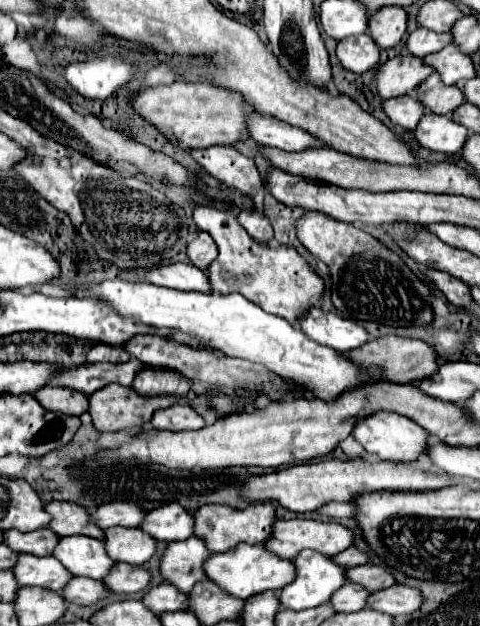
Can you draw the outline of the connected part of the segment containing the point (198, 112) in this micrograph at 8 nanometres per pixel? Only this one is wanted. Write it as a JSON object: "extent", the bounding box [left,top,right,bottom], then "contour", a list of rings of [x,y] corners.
{"extent":[133,82,255,148],"contour":[[[173,82],[173,84],[161,84],[155,88],[139,90],[133,98],[135,110],[155,124],[171,142],[177,140],[177,146],[181,148],[209,148],[209,146],[231,146],[241,140],[241,134],[247,134],[247,116],[255,112],[247,100],[239,92],[231,92],[227,88],[215,86],[211,82]]]}

